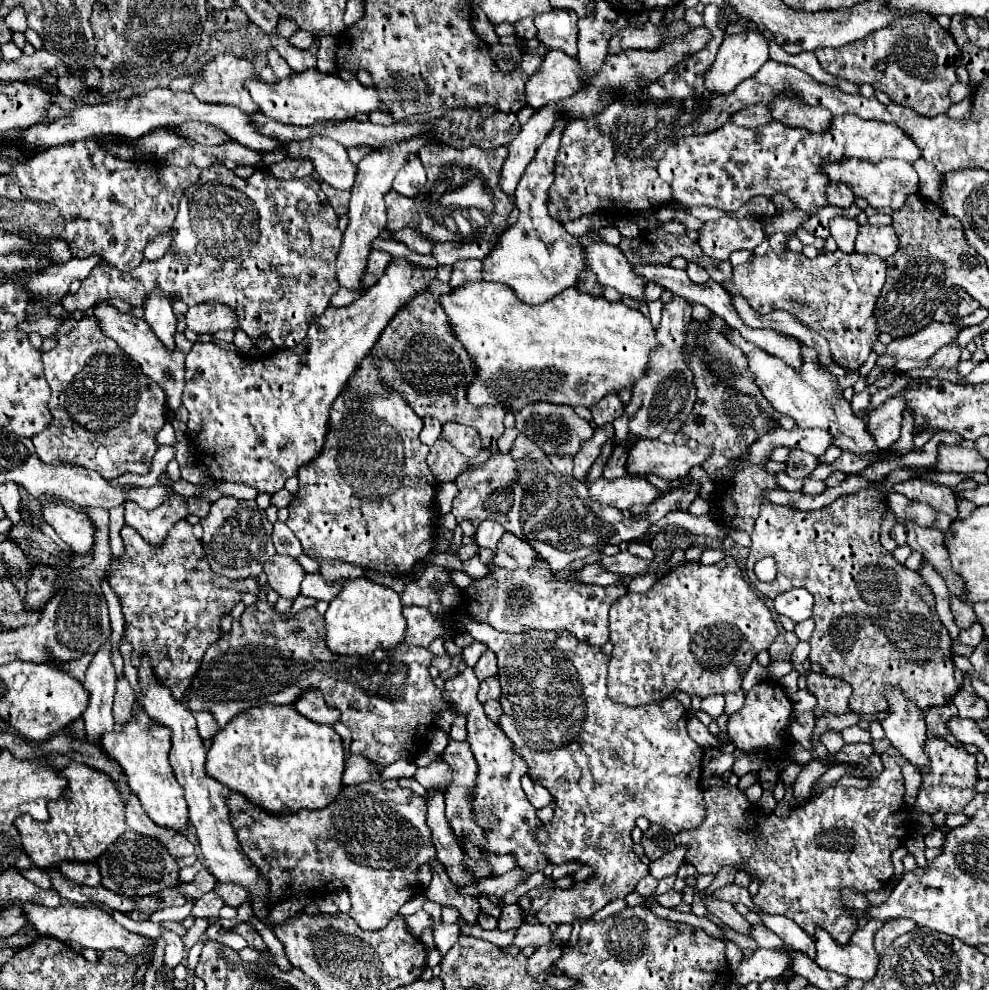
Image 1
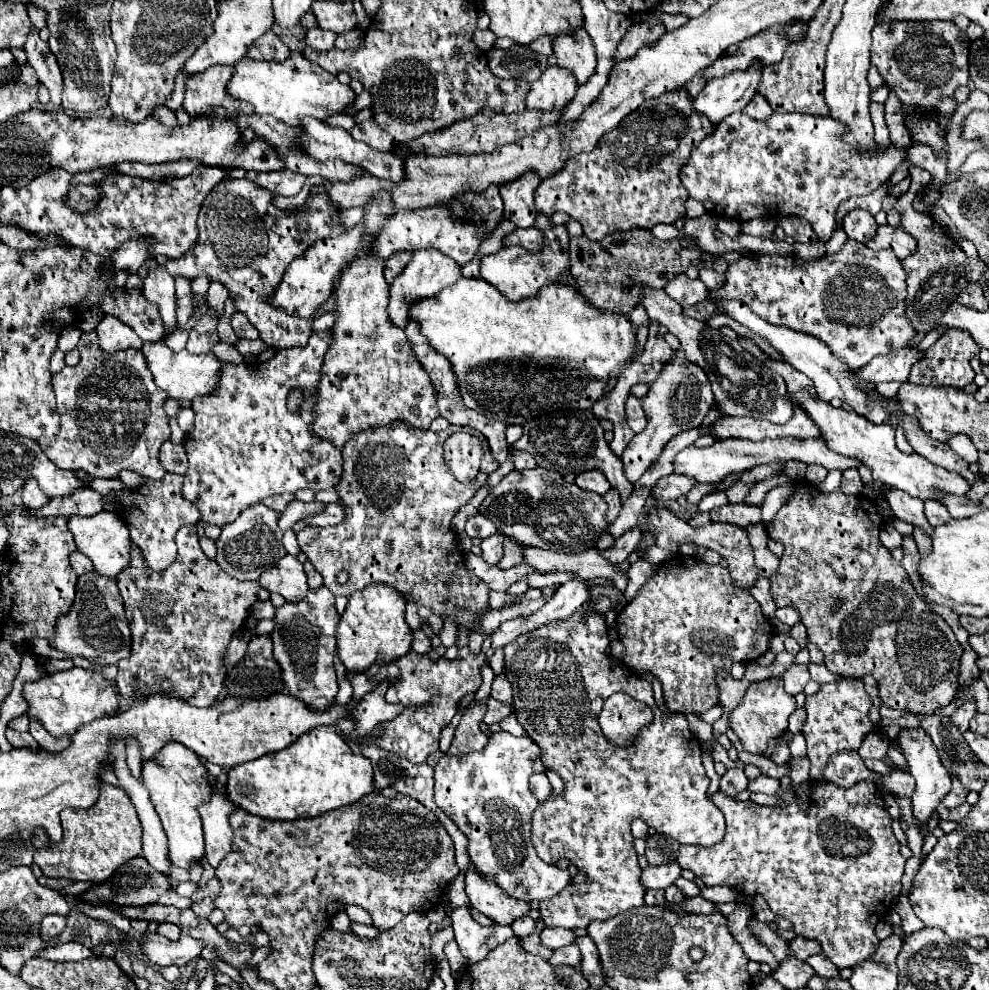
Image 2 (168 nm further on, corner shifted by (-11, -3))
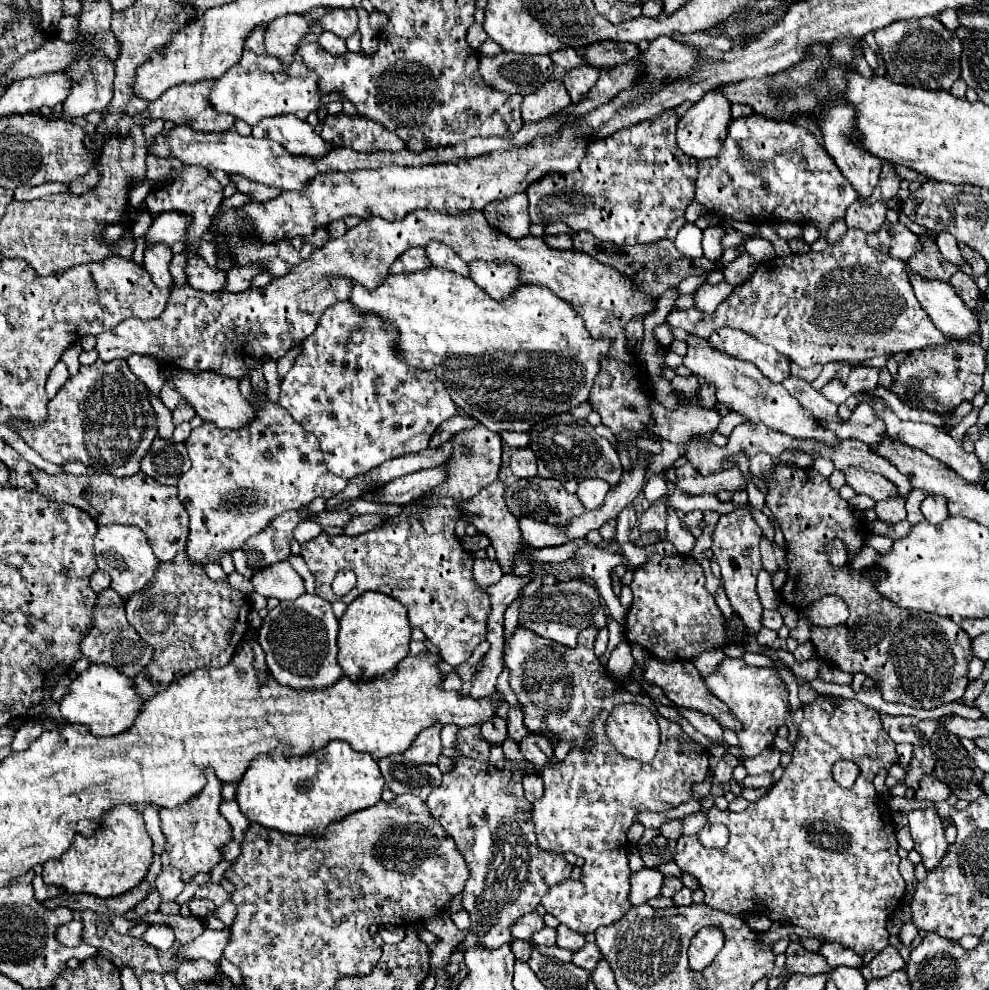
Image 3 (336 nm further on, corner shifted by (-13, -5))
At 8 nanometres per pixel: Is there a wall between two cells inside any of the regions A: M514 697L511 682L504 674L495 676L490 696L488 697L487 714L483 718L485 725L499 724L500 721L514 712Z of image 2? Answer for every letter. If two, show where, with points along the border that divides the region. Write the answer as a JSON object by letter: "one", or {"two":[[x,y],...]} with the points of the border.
{"A":{"two":[[490,696],[501,703],[512,707]]}}

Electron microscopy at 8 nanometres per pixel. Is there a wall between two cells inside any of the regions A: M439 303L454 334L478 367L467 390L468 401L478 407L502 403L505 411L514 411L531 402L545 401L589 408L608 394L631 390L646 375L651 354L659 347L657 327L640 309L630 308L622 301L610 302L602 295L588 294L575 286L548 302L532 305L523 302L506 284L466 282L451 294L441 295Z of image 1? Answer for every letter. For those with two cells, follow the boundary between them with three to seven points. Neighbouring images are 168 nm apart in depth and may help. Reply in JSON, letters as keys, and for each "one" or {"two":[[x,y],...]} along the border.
{"A":"one"}

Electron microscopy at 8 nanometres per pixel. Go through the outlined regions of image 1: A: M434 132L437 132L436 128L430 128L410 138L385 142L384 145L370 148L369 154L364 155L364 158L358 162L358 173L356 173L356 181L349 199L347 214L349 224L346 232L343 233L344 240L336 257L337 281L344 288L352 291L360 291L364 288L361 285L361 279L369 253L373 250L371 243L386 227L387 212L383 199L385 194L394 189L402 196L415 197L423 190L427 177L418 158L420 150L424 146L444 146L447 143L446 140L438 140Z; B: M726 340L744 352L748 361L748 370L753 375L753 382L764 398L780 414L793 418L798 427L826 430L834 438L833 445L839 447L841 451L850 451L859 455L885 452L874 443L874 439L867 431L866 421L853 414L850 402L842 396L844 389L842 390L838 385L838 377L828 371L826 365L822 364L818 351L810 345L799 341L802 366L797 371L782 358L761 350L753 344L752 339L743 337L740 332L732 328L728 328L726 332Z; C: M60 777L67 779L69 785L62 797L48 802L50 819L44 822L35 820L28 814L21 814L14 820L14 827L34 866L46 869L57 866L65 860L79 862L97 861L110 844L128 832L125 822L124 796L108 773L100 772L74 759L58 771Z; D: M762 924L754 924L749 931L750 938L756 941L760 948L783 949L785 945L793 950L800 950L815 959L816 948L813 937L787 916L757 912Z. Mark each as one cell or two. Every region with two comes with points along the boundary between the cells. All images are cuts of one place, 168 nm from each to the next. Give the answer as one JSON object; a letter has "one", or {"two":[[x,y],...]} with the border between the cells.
{"A":{"two":[[417,157],[412,156],[398,171],[392,182],[392,188]]},"B":"one","C":"one","D":{"two":[[763,923],[774,933],[784,945]]}}

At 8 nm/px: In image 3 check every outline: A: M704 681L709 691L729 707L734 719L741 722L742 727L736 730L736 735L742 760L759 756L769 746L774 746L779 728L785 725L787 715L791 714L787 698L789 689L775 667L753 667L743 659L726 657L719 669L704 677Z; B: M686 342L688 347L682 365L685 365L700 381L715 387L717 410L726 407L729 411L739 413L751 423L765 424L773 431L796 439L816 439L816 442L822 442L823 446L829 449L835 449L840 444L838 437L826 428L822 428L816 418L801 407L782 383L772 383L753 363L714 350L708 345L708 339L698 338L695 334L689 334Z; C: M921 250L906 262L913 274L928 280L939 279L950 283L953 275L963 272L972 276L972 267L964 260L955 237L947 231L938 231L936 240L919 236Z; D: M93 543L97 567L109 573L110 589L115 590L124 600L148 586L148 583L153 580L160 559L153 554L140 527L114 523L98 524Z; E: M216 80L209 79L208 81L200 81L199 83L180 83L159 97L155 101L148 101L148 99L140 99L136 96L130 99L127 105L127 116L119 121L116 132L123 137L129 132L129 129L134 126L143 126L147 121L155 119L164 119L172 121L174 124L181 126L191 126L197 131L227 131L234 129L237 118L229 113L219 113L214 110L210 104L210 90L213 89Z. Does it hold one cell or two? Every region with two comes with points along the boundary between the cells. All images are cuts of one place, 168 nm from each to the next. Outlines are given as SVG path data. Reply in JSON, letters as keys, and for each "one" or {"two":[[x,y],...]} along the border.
{"A":"one","B":"one","C":{"two":[[936,240],[935,243],[941,254],[950,262],[958,264],[962,271]]},"D":"one","E":{"two":[[152,101],[146,110],[139,114],[127,116]]}}

